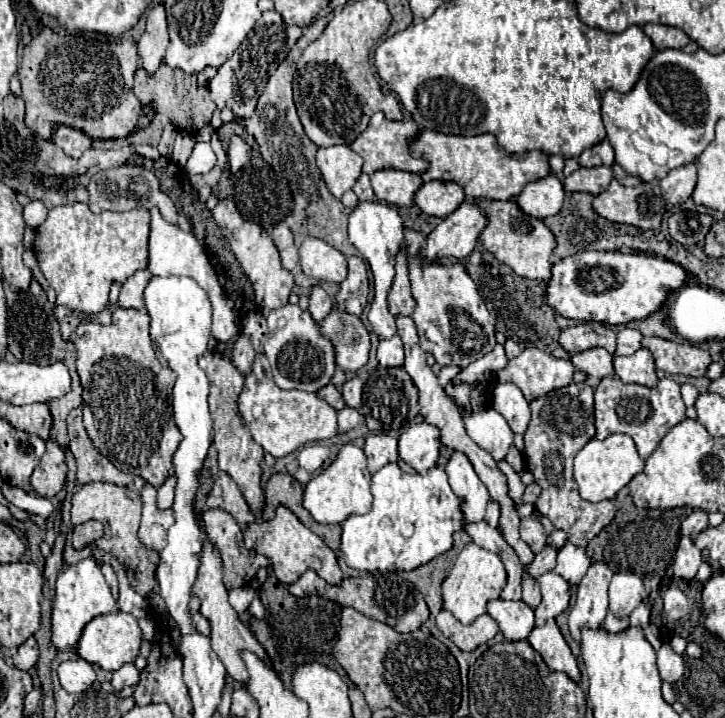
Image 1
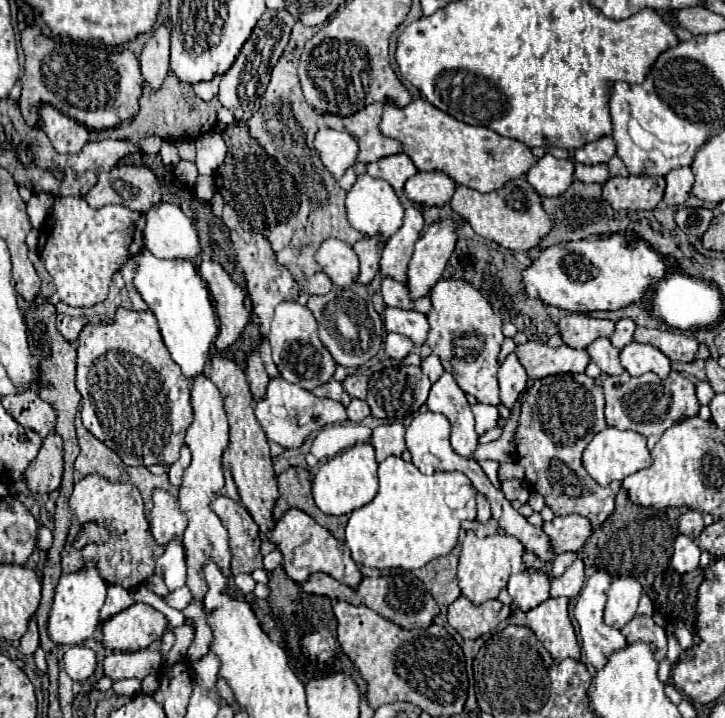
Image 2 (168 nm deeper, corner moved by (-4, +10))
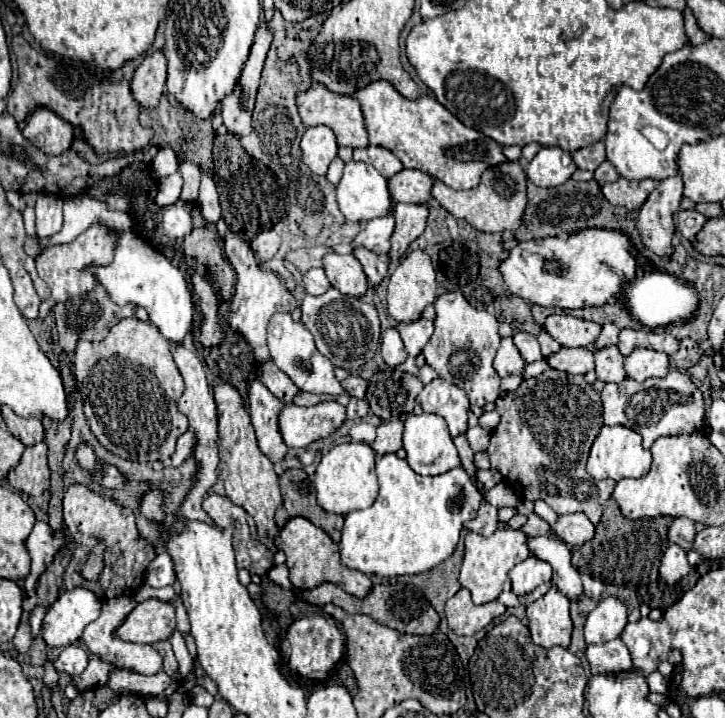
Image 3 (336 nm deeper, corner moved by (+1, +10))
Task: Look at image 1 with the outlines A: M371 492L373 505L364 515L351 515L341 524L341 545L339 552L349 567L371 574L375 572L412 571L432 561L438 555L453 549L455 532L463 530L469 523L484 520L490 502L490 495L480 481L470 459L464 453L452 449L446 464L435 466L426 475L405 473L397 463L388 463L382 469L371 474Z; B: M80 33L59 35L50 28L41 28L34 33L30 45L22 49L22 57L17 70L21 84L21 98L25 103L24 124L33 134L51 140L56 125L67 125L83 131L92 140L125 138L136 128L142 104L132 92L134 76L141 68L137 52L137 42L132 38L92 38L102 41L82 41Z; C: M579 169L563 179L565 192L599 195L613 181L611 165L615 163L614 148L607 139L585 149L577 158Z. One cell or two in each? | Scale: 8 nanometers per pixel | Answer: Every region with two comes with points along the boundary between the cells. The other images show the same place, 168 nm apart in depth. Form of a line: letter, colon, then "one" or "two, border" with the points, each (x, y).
A: two, border (443, 466), (442, 469), (447, 474), (451, 489), (460, 498), (465, 525)
B: one
C: two, border (610, 167), (600, 165), (579, 168)

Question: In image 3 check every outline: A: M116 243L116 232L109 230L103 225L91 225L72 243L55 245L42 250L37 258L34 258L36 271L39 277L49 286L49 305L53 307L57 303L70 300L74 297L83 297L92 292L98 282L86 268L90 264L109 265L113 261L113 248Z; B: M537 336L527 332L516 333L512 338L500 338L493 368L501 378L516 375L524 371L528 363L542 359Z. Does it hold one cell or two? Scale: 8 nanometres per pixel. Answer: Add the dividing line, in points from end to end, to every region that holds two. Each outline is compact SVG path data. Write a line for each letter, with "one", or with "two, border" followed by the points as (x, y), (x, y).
A: one
B: two, border (512, 337), (520, 357), (526, 363)

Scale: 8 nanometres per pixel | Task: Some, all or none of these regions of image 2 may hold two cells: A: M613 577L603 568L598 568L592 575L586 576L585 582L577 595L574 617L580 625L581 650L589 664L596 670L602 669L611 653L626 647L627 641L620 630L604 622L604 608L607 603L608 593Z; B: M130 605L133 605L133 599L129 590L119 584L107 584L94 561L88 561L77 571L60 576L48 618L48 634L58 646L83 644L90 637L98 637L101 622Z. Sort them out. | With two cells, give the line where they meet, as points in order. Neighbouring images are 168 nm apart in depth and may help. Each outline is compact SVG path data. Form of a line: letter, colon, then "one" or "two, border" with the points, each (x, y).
A: one
B: two, border (107, 584), (106, 596), (99, 610), (99, 619), (101, 621)

